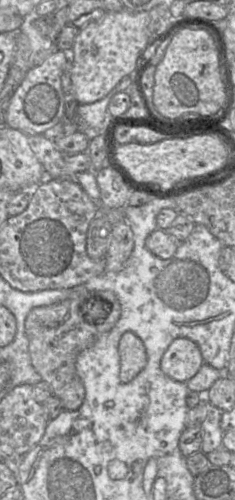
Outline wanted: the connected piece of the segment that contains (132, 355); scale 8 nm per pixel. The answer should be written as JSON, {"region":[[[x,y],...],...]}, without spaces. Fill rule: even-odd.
{"region":[[[126,331],[120,338],[120,380],[128,383],[147,365],[148,357],[144,343],[133,332]]]}

